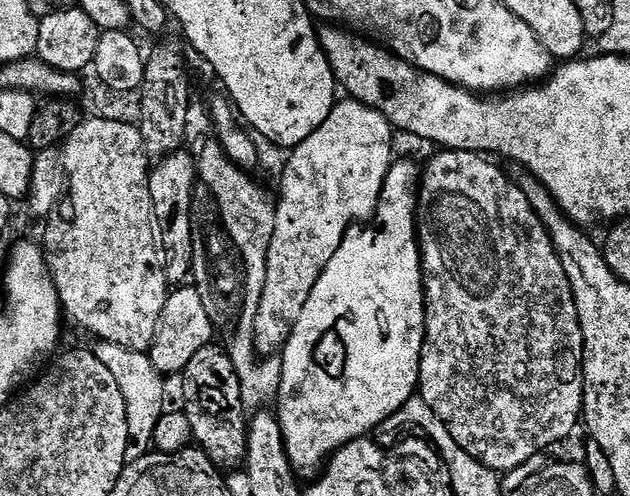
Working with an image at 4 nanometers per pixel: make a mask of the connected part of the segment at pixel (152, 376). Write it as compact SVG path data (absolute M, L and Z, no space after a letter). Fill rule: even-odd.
M97 341L92 351L110 374L113 374L122 392L122 398L125 399L128 436L125 463L132 463L147 455L155 441L156 429L161 425L166 410L164 409L165 379L153 366L147 353L130 351L129 348L104 341Z

